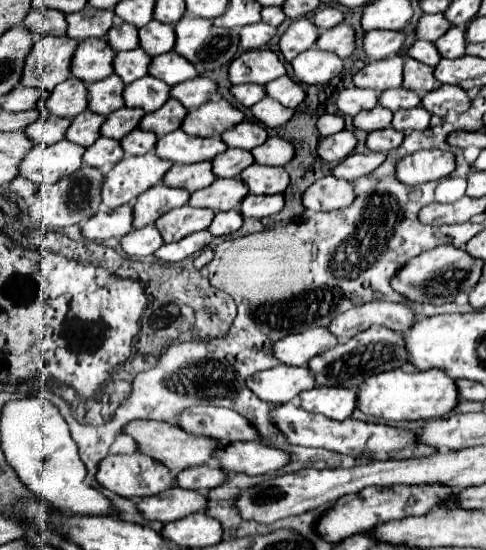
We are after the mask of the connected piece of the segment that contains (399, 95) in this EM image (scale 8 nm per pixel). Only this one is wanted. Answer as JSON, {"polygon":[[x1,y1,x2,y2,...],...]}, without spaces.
{"polygon":[[398,87,398,89,388,89,382,91,378,97,378,103,390,111,398,111,398,109,414,109,420,105,420,95,416,91]]}

